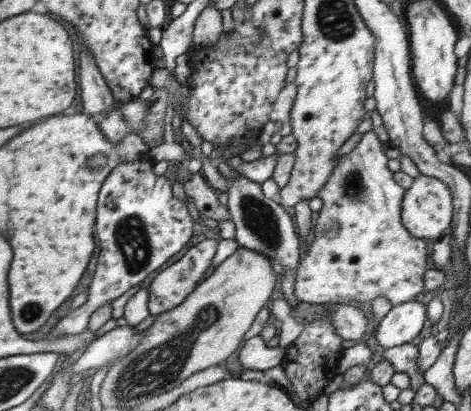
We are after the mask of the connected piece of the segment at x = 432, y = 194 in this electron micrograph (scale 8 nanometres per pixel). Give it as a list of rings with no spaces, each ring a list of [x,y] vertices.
[[[417,175],[411,187],[404,192],[401,216],[403,226],[405,226],[414,237],[425,240],[432,238],[436,238],[436,240],[441,239],[452,226],[453,198],[448,184],[434,176]]]

